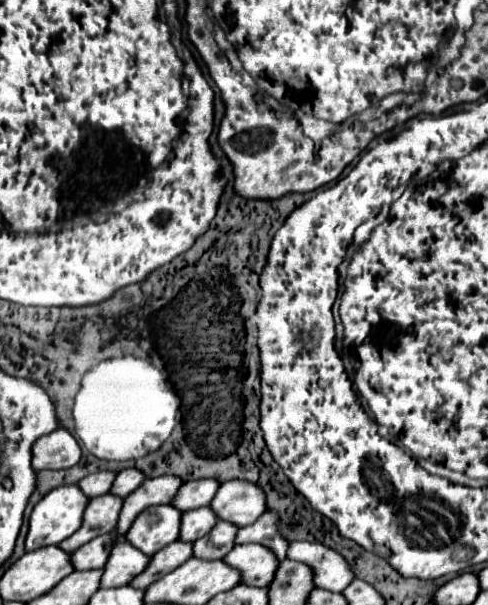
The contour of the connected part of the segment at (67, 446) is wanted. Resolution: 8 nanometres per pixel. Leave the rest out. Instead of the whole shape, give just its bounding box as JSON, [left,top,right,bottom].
[32,427,80,471]

